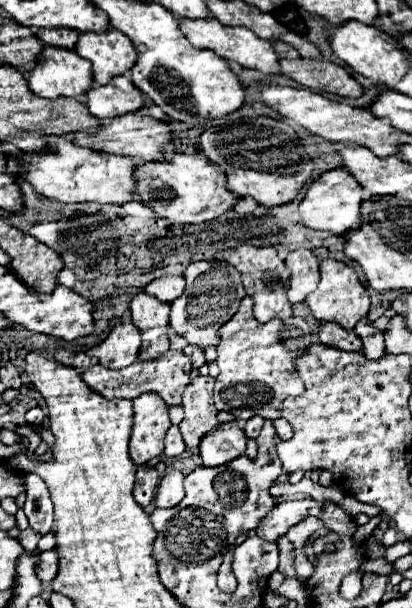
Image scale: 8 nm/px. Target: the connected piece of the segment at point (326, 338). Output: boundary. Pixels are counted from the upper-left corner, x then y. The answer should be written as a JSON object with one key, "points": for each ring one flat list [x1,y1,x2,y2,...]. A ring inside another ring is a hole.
{"points":[[329,321,319,329,319,341,329,347,337,347,343,351,361,351,361,337,355,331,347,331,341,325]]}

